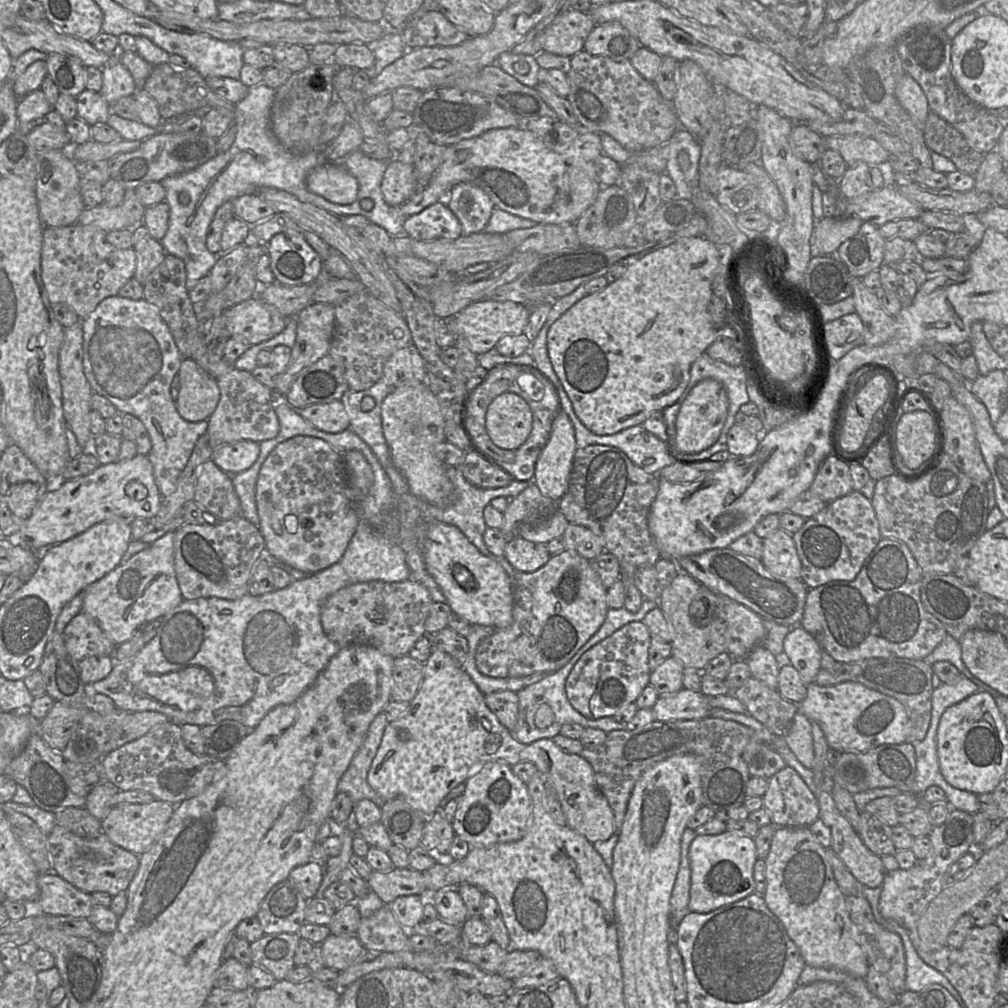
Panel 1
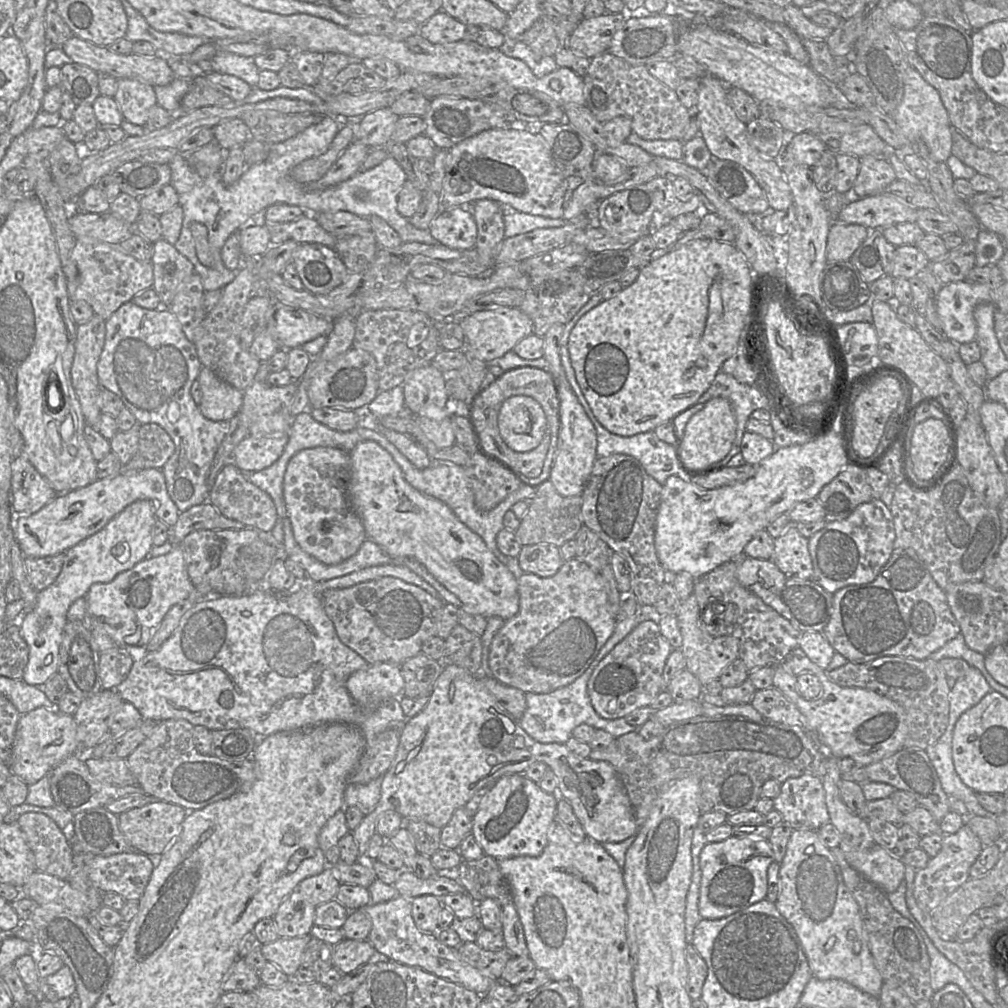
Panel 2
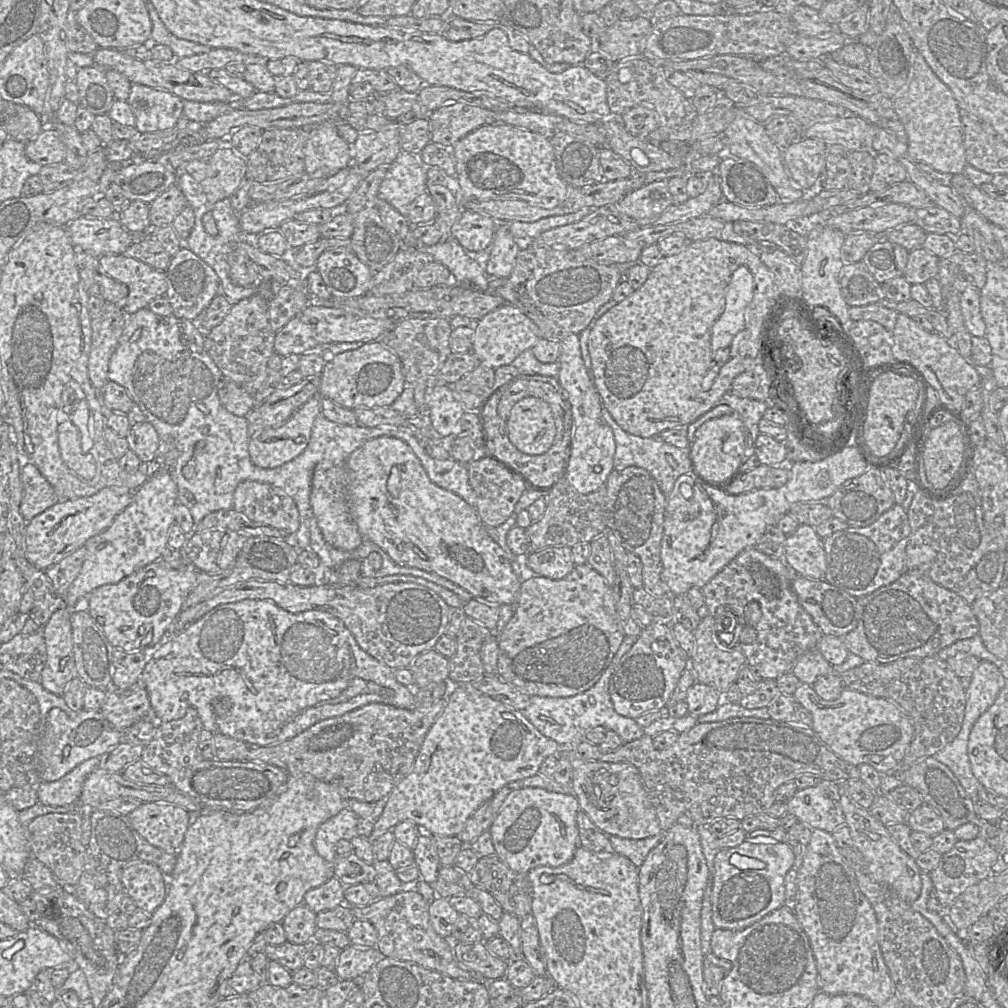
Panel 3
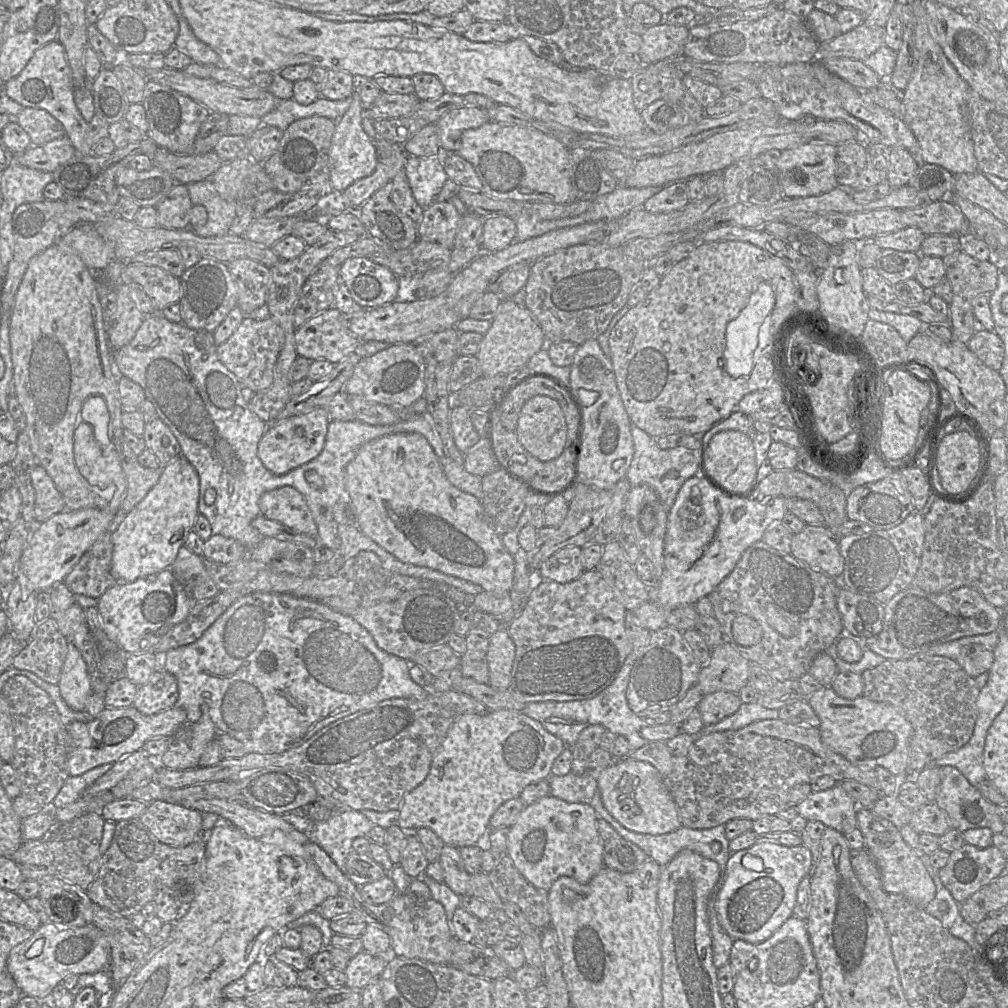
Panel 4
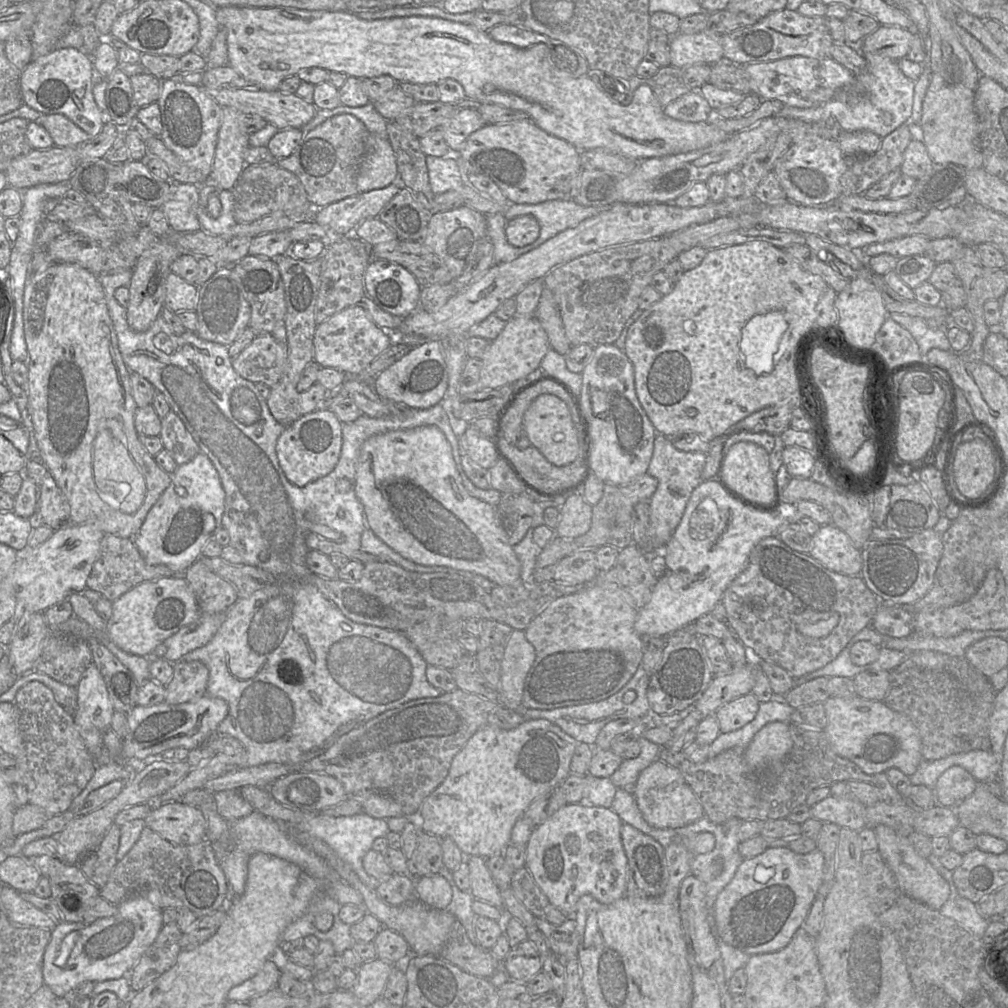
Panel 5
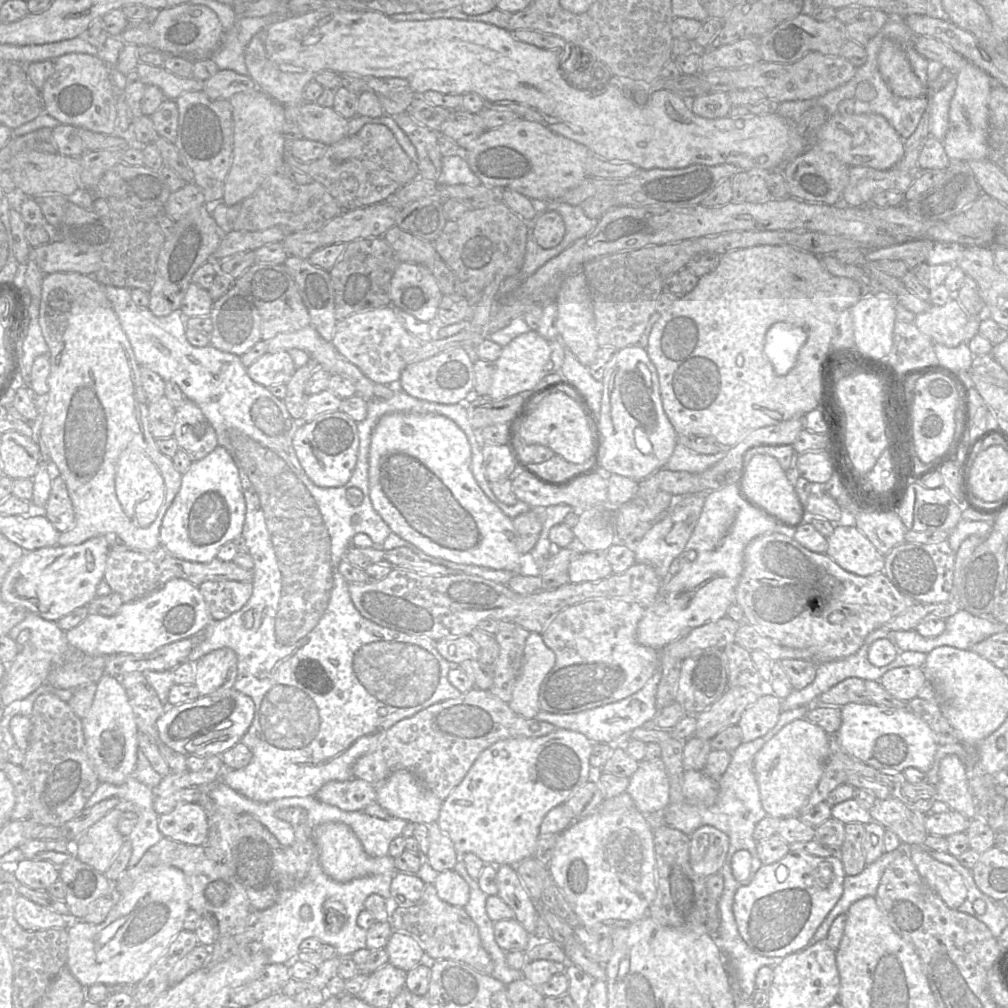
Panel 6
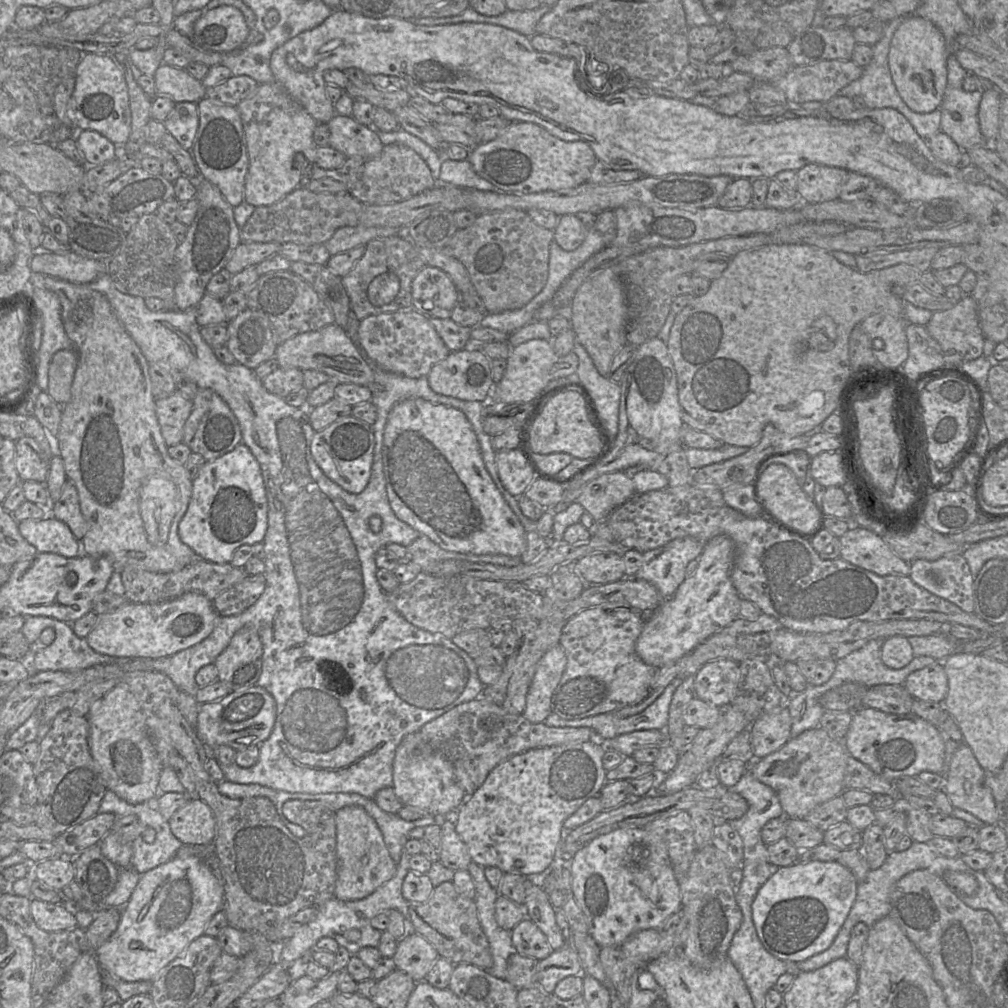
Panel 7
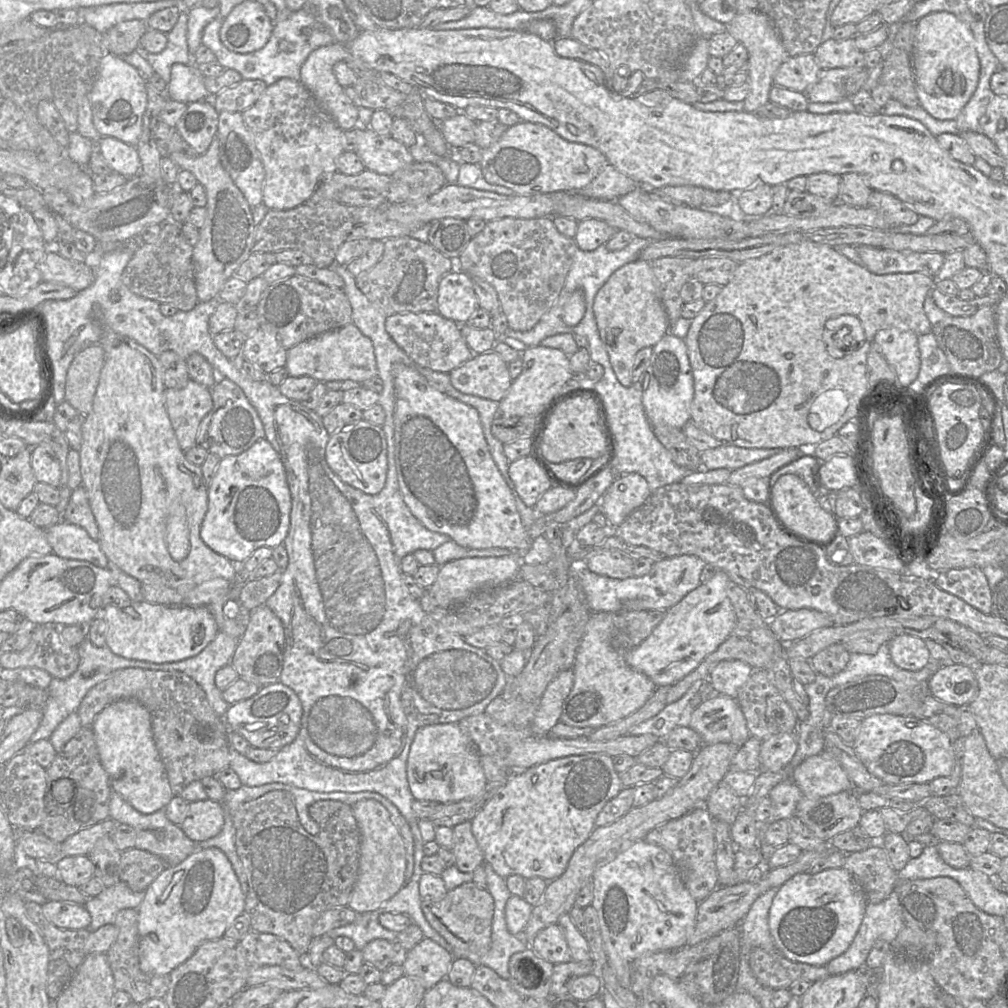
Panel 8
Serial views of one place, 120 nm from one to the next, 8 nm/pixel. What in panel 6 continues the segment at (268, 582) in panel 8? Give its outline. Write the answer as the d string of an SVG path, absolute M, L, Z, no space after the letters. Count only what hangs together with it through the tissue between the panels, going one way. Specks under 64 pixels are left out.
M206 581L198 586L212 620L222 620L239 611L249 600L253 581Z

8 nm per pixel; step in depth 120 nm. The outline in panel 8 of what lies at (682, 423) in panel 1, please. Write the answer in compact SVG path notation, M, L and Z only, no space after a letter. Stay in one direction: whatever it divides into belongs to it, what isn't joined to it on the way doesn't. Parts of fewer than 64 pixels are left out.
M782 475L771 488L771 502L781 520L799 535L827 544L831 544L839 536L838 518L821 507L799 476Z

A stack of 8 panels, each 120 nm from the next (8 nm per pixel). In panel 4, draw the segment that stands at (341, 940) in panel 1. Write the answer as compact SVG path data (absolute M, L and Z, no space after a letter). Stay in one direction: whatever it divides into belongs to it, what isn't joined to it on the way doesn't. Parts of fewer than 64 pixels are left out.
M366 951L351 957L344 970L347 977L346 986L362 990L380 977L387 961L388 955L372 955Z

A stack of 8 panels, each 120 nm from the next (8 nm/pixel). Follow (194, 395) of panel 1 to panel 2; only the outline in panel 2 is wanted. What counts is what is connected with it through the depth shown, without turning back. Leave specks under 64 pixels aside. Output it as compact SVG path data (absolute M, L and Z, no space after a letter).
M202 366L197 382L201 390L198 404L202 415L212 421L227 421L236 417L243 403L243 392L221 380Z

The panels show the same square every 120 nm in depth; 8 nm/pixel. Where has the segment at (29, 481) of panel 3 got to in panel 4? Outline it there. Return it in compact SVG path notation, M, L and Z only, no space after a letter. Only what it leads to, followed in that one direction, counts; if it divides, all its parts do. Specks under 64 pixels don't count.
M36 466L31 472L35 491L34 519L40 523L65 510L61 493L44 468Z

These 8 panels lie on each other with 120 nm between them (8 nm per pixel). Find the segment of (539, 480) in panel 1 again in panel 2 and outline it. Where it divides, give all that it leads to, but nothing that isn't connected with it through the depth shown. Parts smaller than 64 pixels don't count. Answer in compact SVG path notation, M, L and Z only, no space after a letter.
M558 385L560 428L558 445L552 463L549 481L562 496L575 496L583 492L597 455L596 429L575 392Z

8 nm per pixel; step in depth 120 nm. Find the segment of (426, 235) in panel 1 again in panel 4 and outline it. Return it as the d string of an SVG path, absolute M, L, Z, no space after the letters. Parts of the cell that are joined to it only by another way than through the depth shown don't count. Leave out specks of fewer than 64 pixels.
M507 216L483 219L482 252L500 251L515 241L516 223Z

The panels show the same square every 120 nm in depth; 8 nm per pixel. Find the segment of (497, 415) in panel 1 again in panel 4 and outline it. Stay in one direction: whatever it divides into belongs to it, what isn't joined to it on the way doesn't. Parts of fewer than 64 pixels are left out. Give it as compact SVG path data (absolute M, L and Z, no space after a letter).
M548 396L530 398L521 408L515 433L522 446L540 461L558 458L568 435L561 406Z

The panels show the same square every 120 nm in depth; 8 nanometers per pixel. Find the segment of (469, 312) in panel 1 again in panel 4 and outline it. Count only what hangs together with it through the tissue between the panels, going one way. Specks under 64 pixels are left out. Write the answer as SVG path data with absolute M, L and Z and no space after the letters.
M503 299L475 355L481 376L508 374L526 366L529 359L547 344L543 330L531 312L511 299Z

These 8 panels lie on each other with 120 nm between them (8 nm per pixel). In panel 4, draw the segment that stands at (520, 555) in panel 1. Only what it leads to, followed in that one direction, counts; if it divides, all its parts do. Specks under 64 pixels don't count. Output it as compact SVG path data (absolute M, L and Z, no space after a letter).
M569 546L546 559L537 572L542 579L568 583L577 579L584 570L582 548Z

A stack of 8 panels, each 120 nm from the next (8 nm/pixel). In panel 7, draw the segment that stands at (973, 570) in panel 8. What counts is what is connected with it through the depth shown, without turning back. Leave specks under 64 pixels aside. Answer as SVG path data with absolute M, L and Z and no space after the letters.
M963 554L910 563L909 577L920 587L948 600L966 612L974 611L974 574Z

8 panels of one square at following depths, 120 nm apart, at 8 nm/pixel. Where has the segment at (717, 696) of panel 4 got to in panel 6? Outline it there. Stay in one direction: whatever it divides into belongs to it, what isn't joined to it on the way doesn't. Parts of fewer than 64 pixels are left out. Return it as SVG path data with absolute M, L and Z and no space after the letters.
M761 693L757 701L743 712L737 724L742 731L743 742L766 735L778 723L782 711L782 699L772 693Z

